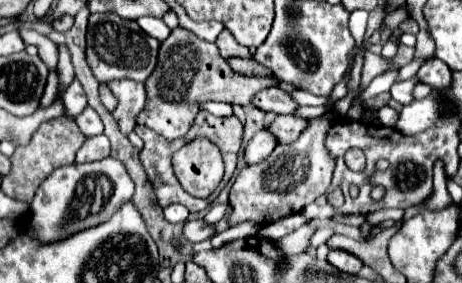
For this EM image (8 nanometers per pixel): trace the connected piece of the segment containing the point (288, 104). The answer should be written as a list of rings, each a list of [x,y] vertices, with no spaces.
[[[269,87],[269,89],[259,91],[253,99],[253,105],[263,111],[275,111],[281,115],[293,115],[299,109],[297,101],[279,87]]]

